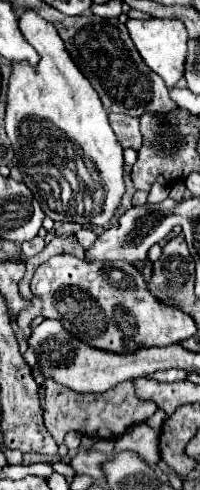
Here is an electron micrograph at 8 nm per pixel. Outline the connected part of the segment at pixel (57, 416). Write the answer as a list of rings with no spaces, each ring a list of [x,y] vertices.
[[[50,379],[44,381],[44,387],[46,387],[44,425],[58,445],[62,445],[64,435],[68,431],[78,431],[82,435],[100,437],[100,439],[118,439],[132,425],[142,423],[156,411],[156,405],[152,401],[142,401],[136,397],[132,381],[124,381],[122,385],[106,393],[74,393],[72,389],[66,389]]]

